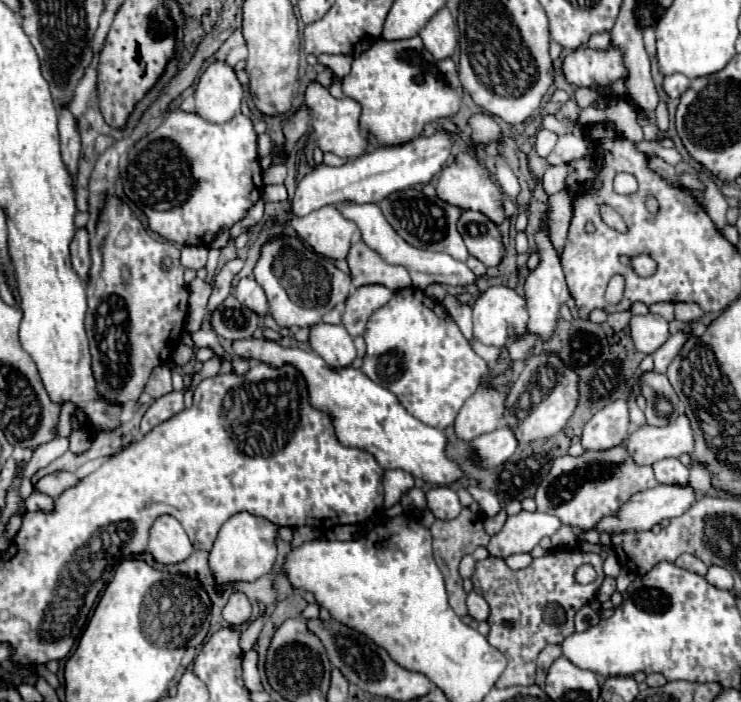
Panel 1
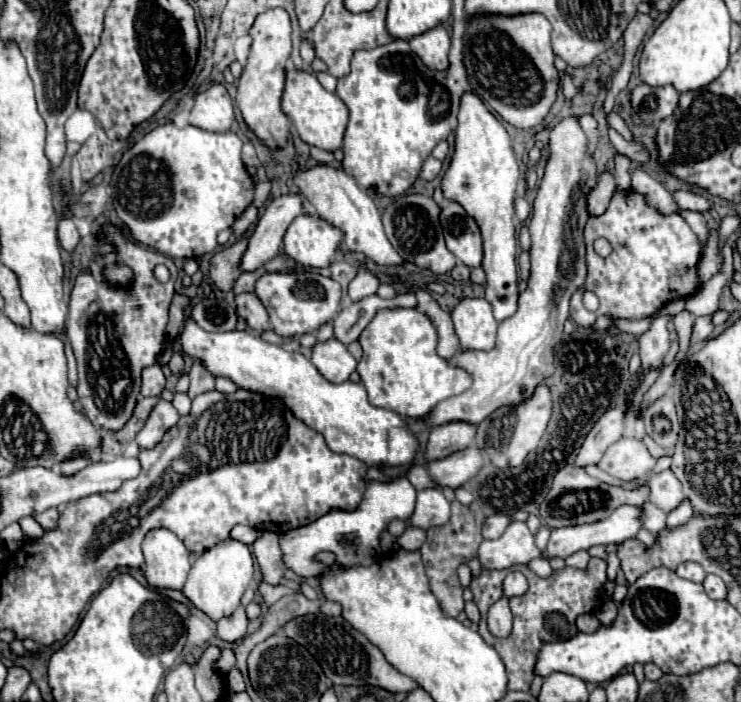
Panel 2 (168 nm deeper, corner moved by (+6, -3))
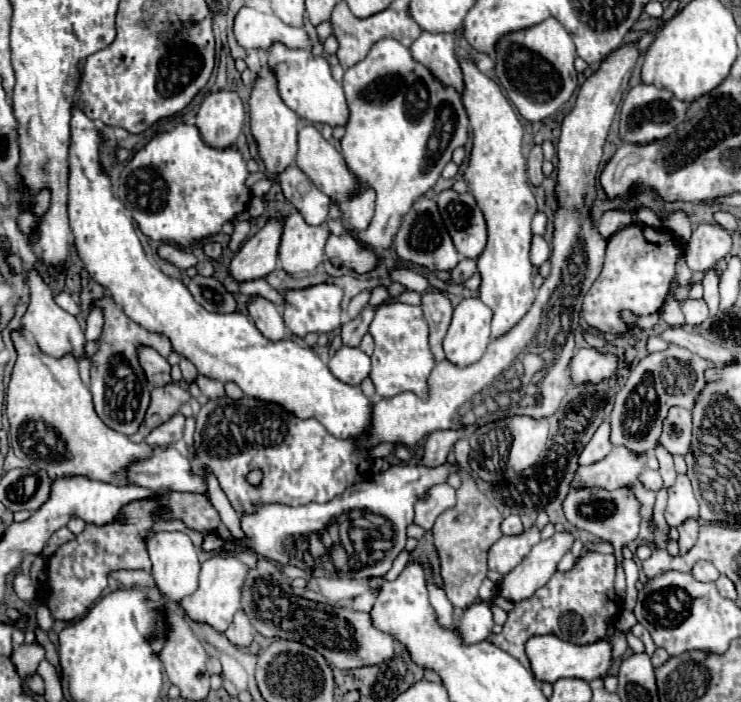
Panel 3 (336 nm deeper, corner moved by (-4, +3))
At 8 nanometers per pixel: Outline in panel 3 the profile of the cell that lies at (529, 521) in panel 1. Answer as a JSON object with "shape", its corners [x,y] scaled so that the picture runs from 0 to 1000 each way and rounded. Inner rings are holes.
{"shape":[[[725,751],[706,756],[703,762],[679,762],[663,782],[660,782],[660,811],[676,819],[684,819],[692,808],[703,802],[703,796],[730,771],[730,759]]]}

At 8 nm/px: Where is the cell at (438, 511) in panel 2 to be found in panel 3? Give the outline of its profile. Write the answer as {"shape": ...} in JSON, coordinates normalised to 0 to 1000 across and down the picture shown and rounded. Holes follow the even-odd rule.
{"shape":[[[603,688],[584,691],[571,711],[560,717],[560,745],[571,754],[582,754],[587,739],[614,719],[614,697]]]}

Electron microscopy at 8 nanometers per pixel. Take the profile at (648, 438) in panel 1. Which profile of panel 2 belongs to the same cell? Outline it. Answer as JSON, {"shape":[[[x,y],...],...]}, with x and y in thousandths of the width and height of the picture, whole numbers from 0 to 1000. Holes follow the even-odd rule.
{"shape":[[[841,623],[814,648],[808,665],[833,682],[852,685],[876,677],[884,660],[887,654],[876,645],[868,628],[857,623]]]}

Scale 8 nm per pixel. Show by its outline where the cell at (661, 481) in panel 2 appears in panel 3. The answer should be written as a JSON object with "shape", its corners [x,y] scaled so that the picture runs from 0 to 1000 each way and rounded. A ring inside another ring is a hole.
{"shape":[[[914,677],[911,691],[903,697],[897,739],[906,751],[916,751],[927,739],[943,739],[943,717],[927,677]]]}

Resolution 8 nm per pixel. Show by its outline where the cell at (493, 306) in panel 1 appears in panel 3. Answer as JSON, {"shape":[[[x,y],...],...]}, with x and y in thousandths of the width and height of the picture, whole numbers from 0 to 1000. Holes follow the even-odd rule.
{"shape":[[[644,423],[625,426],[614,443],[606,472],[598,483],[601,511],[609,520],[636,520],[646,514],[660,491],[663,440]]]}

